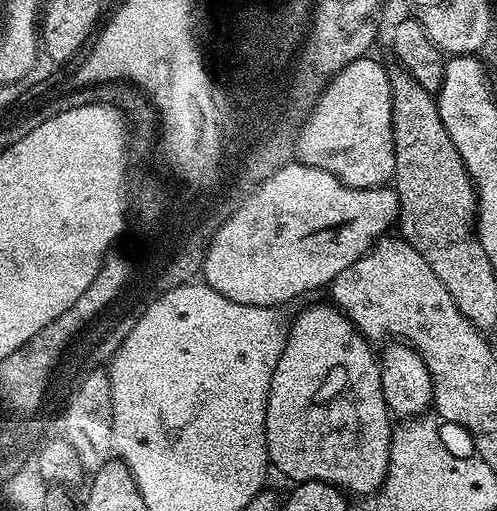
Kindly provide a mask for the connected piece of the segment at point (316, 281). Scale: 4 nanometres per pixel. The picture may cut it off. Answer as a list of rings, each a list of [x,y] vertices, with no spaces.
[[[301,161],[282,166],[242,200],[215,233],[200,275],[206,286],[228,297],[228,301],[253,307],[281,308],[282,303],[290,303],[309,291],[329,288],[335,277],[366,254],[398,221],[398,194],[393,186],[356,189]]]

